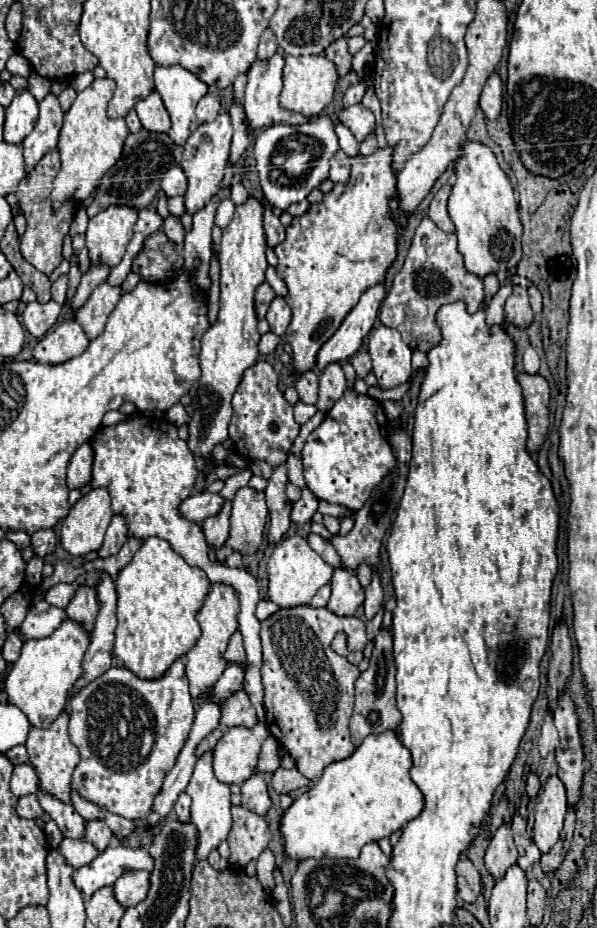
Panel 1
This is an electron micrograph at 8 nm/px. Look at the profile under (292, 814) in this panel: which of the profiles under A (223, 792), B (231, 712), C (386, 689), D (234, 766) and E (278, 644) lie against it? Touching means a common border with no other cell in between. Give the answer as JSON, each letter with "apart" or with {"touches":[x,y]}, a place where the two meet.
{"A":"apart","B":"apart","C":{"touches":[374,734]},"D":"apart","E":{"touches":[335,761]}}

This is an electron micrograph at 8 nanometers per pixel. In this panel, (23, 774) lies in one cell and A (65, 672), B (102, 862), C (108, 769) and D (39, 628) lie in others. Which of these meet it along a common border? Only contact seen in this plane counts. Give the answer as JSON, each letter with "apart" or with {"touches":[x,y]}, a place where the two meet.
{"A":"apart","B":"apart","C":"apart","D":"apart"}

